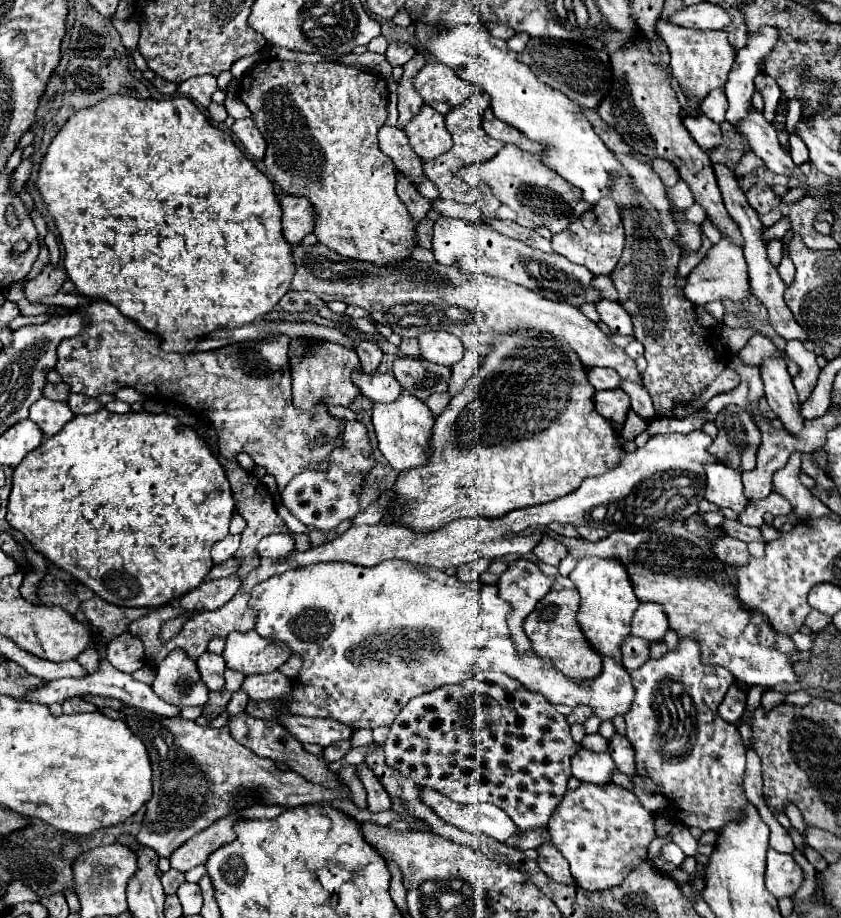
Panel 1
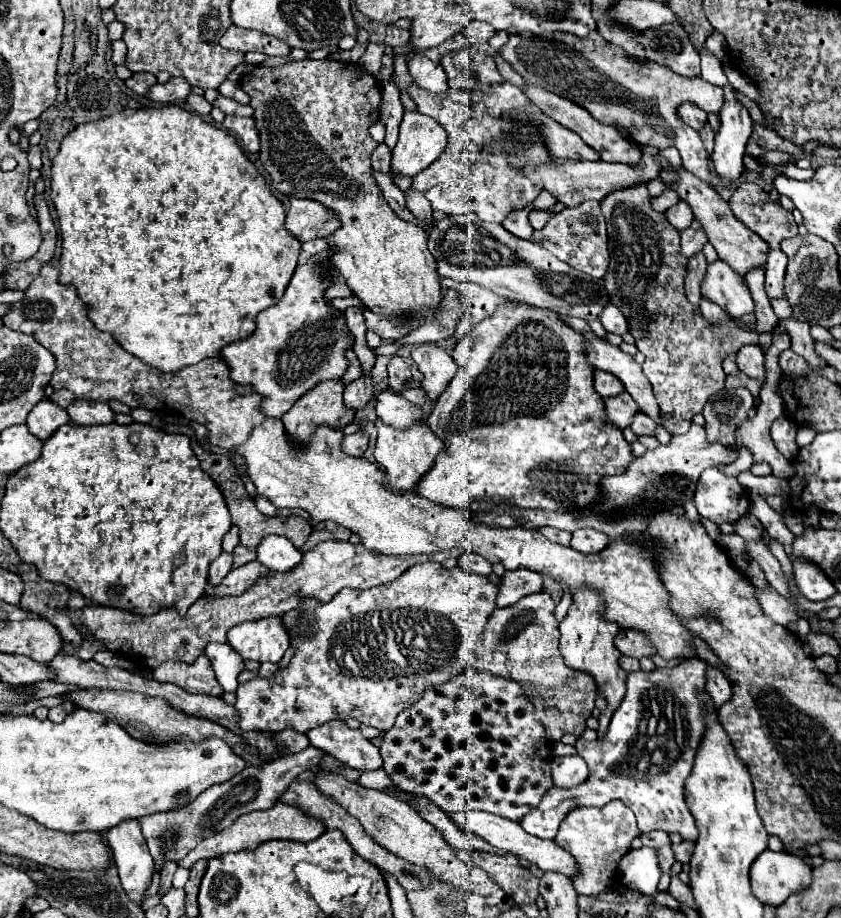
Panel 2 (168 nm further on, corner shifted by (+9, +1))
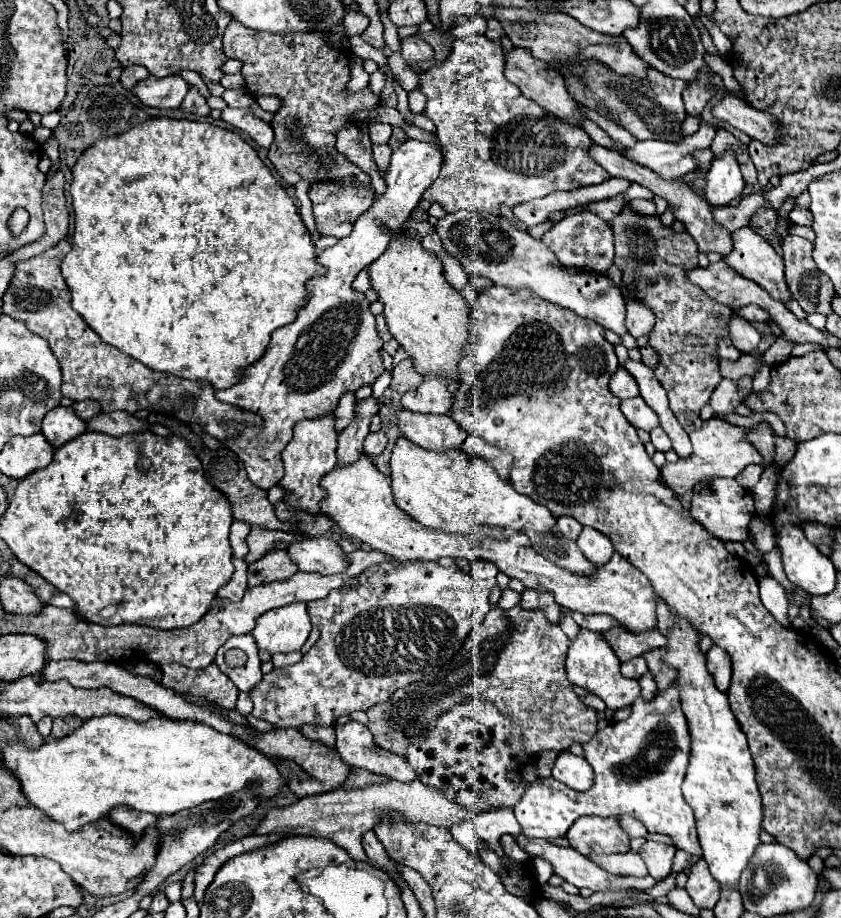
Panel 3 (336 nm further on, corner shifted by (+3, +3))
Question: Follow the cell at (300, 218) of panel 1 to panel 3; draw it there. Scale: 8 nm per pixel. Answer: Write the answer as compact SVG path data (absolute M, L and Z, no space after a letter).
M322 181L322 183L312 183L310 199L314 203L314 217L318 231L322 235L332 235L342 239L352 233L356 219L374 203L376 191L368 185L356 187L356 185L336 185L336 181Z

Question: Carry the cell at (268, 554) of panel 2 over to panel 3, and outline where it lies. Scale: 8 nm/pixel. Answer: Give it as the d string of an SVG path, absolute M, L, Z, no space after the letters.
M326 535L292 543L288 547L288 555L298 565L300 571L332 575L332 573L342 573L344 569L348 569L346 553L334 539Z

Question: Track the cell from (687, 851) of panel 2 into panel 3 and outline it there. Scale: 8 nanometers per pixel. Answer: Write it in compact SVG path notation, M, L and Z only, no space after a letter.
M676 851L676 855L674 855L674 863L672 863L672 873L686 871L686 869L692 867L696 861L698 861L698 857L688 855L686 851Z

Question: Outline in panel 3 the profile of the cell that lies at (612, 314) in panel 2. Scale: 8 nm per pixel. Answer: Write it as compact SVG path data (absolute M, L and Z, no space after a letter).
M638 301L626 303L626 327L630 335L634 337L648 335L654 323L656 323L656 317L652 317L652 311L646 305L640 305Z

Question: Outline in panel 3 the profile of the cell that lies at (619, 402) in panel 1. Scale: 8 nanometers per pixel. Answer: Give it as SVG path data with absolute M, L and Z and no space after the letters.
M634 397L634 399L626 399L620 405L624 417L628 419L630 425L634 425L636 429L644 429L644 431L652 431L654 427L658 427L658 417L656 413L652 413L652 409L648 405L644 405L642 397Z

